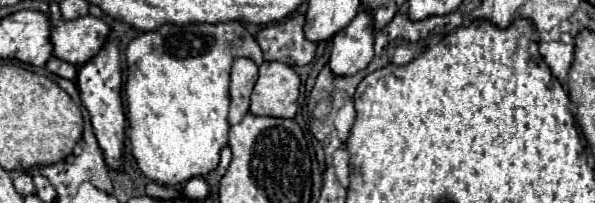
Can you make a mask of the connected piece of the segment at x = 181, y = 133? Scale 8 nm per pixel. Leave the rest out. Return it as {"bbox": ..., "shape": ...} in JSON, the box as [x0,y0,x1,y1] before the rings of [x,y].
{"bbox":[126,21,262,185],"shape":[[[240,21],[228,23],[204,23],[204,25],[162,25],[156,31],[148,31],[130,41],[126,49],[128,79],[128,123],[132,155],[146,177],[160,185],[186,183],[196,175],[208,175],[218,167],[220,149],[228,143],[228,105],[230,105],[230,67],[238,57],[248,57],[260,65],[262,49],[256,39],[246,31]]]}

